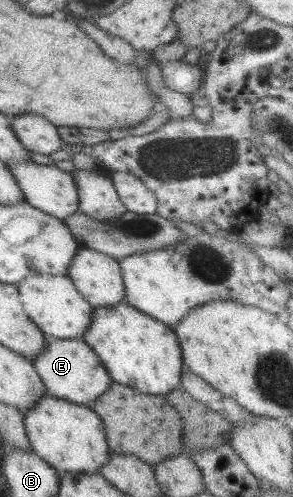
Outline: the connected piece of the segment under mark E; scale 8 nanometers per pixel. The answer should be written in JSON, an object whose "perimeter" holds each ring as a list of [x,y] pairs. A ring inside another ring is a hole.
{"perimeter":[[[48,338],[46,350],[32,358],[32,365],[40,377],[47,394],[76,404],[90,407],[104,394],[113,380],[100,362],[98,355],[82,339]]]}

